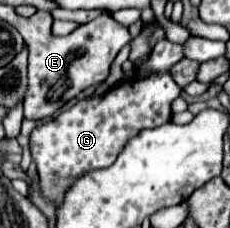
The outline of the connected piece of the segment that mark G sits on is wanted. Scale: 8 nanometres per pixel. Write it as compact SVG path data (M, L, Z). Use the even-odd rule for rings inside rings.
M160 39L146 61L138 67L150 75L126 79L112 87L104 95L88 95L80 99L70 109L58 113L54 119L48 119L36 125L30 133L30 153L38 169L38 187L42 197L58 207L64 201L66 191L92 169L110 167L116 161L116 155L124 149L124 143L138 135L142 129L152 129L170 123L172 119L172 101L180 97L182 87L172 79L170 69L184 59L184 45Z

